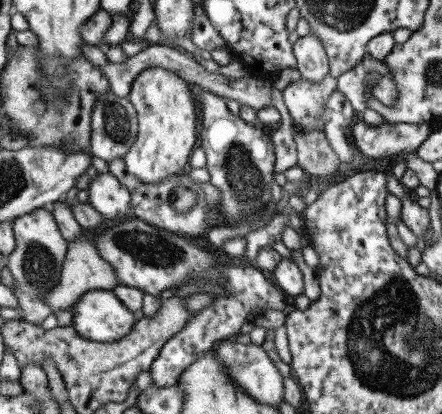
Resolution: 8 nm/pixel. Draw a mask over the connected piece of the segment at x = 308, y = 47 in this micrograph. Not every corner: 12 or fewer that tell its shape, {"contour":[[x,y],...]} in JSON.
{"contour":[[314,33],[294,43],[301,79],[319,83],[330,59]]}

